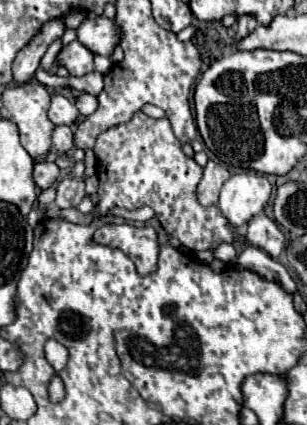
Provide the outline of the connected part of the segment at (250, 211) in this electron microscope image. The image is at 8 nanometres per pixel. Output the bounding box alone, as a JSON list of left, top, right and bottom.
[219,171,271,227]

